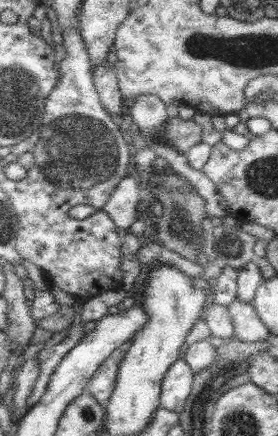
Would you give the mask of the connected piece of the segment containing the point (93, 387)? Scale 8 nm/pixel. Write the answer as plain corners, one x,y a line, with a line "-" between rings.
127,341
115,349
111,355
97,367
97,372
86,384
87,392
104,407
108,404
109,396
113,394
119,363
124,360
125,353
127,353
129,346
131,346
131,341

